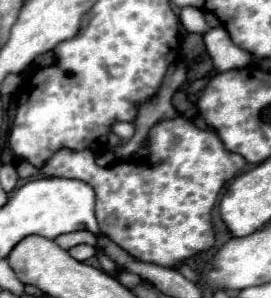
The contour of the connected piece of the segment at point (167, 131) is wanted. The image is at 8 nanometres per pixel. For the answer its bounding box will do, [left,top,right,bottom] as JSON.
[16,116,246,268]

